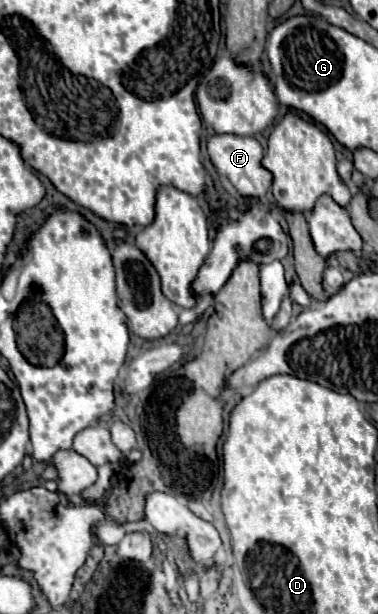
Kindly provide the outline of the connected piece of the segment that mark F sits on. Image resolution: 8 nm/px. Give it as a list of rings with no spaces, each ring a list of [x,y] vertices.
[[[214,135],[208,141],[208,155],[220,175],[226,175],[230,183],[246,197],[262,197],[270,189],[272,175],[260,165],[262,147],[254,137],[236,137],[236,135]]]

